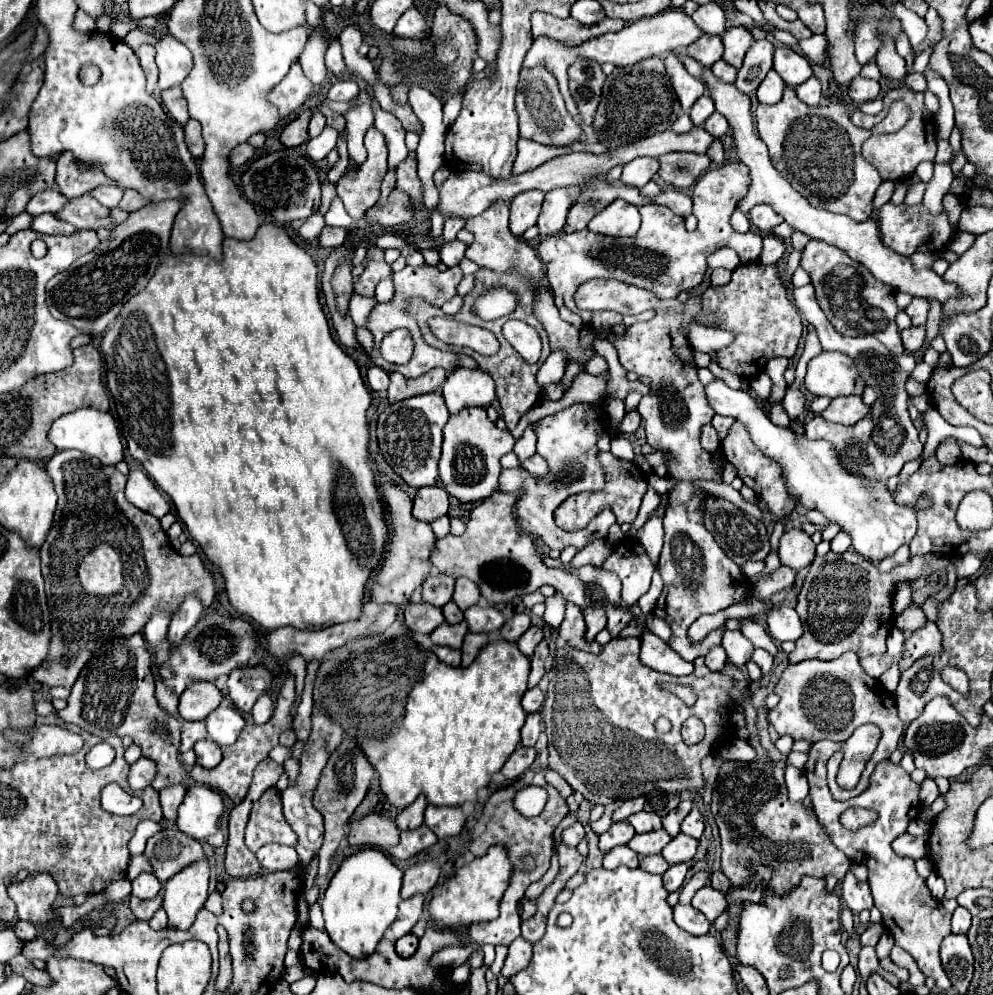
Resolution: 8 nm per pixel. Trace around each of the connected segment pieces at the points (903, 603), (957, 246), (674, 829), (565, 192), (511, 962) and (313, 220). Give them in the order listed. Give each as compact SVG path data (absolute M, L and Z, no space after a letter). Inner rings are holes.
M897 580L895 582L895 596L893 596L893 612L899 614L903 608L911 604L911 586L909 580Z
M958 231L951 238L951 242L949 242L948 249L954 251L958 255L963 254L963 252L967 251L975 240L975 236L973 234L969 234L967 232Z
M681 800L679 806L675 810L671 810L671 814L667 814L663 818L663 828L671 834L671 836L677 836L679 834L679 826L683 822L683 818L691 812L693 808L693 802L691 800Z
M561 186L561 188L553 188L551 192L545 194L543 210L537 220L541 236L557 234L563 230L567 212L573 208L575 200L579 198L579 192L581 192L581 188L577 188L577 186Z
M523 936L515 938L513 944L509 946L509 954L507 954L505 966L503 966L503 970L501 970L501 974L503 974L505 978L511 978L513 974L517 974L517 972L521 972L523 968L527 968L529 960L531 960L531 956L533 956L533 944L527 942L527 940L521 940L521 938L523 938Z
M315 214L315 216L309 216L307 220L305 220L305 224L299 228L299 234L305 238L305 240L315 240L319 234L321 234L321 230L325 228L325 218L323 218L323 214Z

